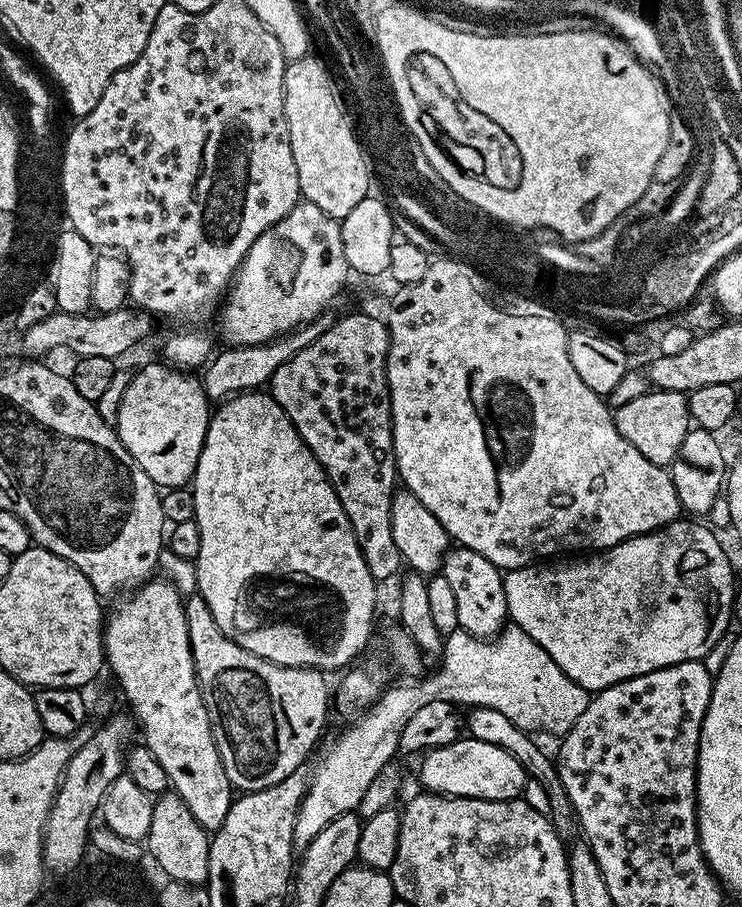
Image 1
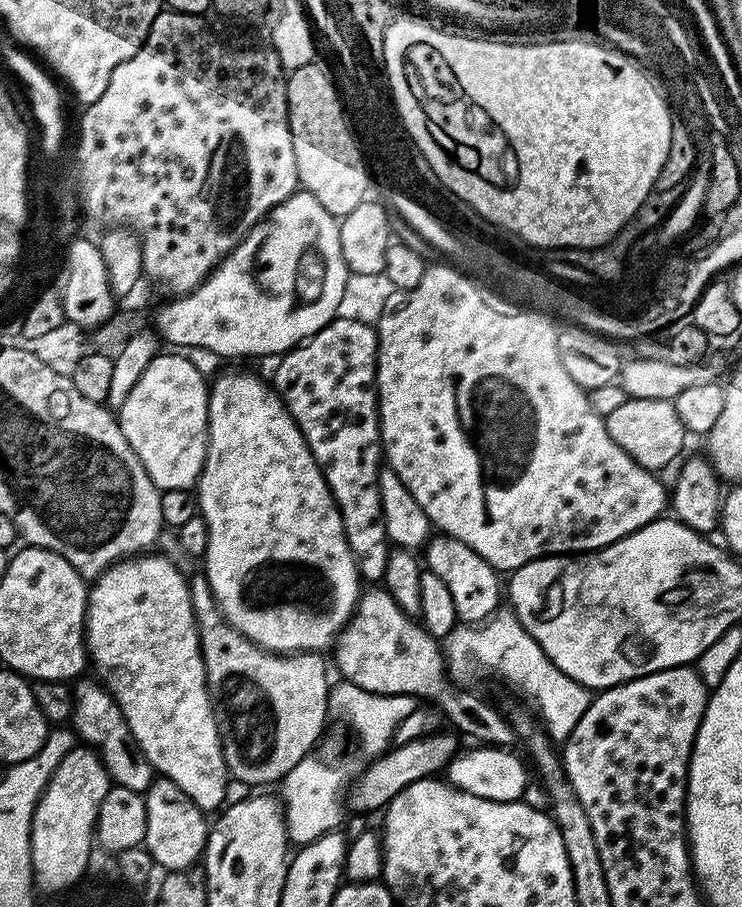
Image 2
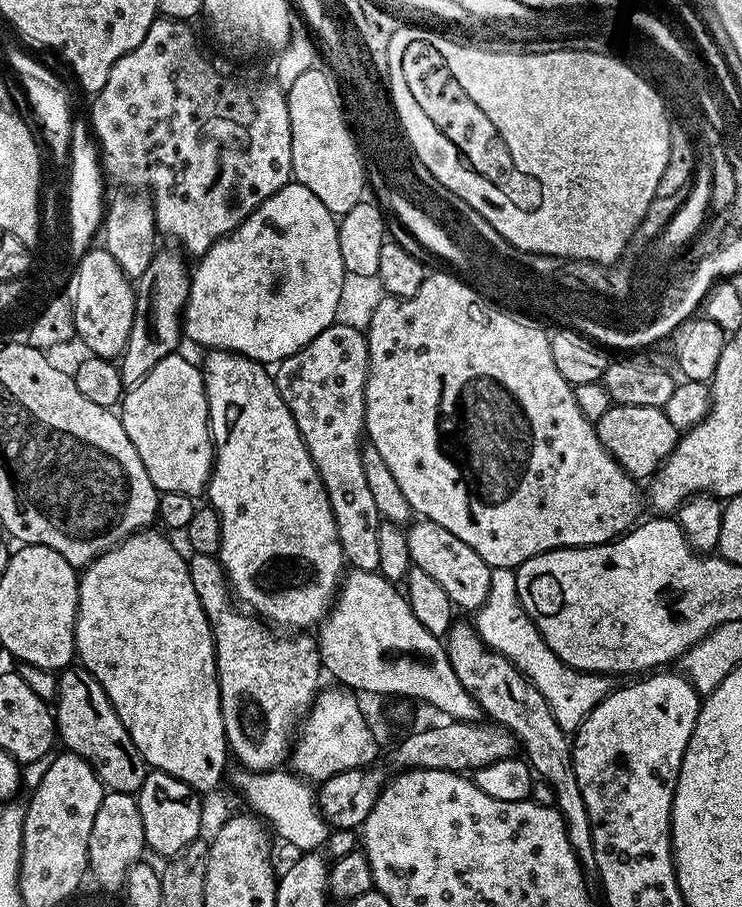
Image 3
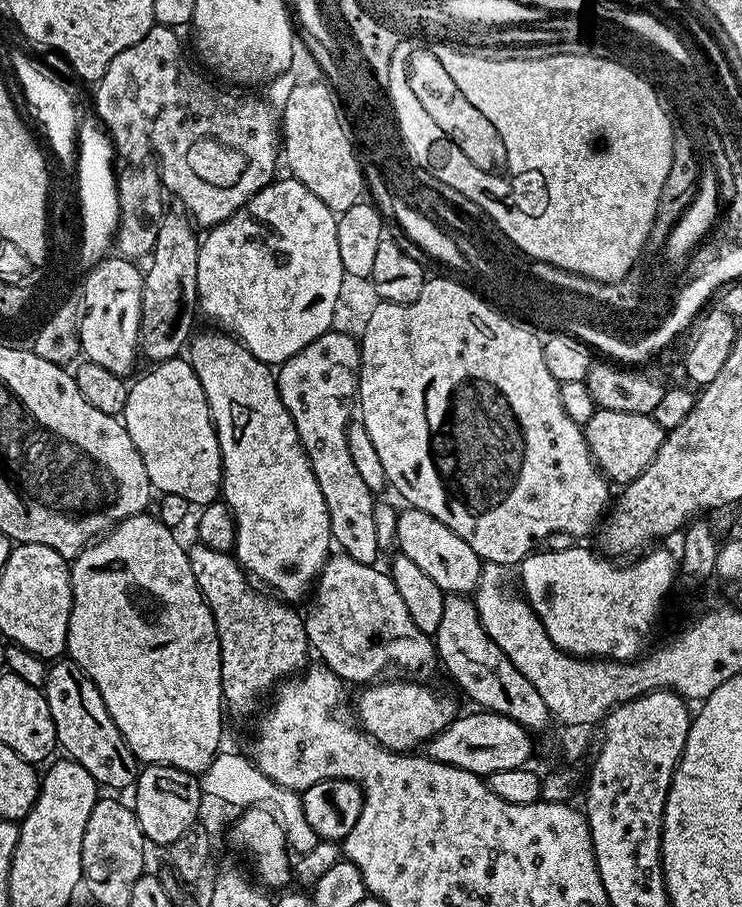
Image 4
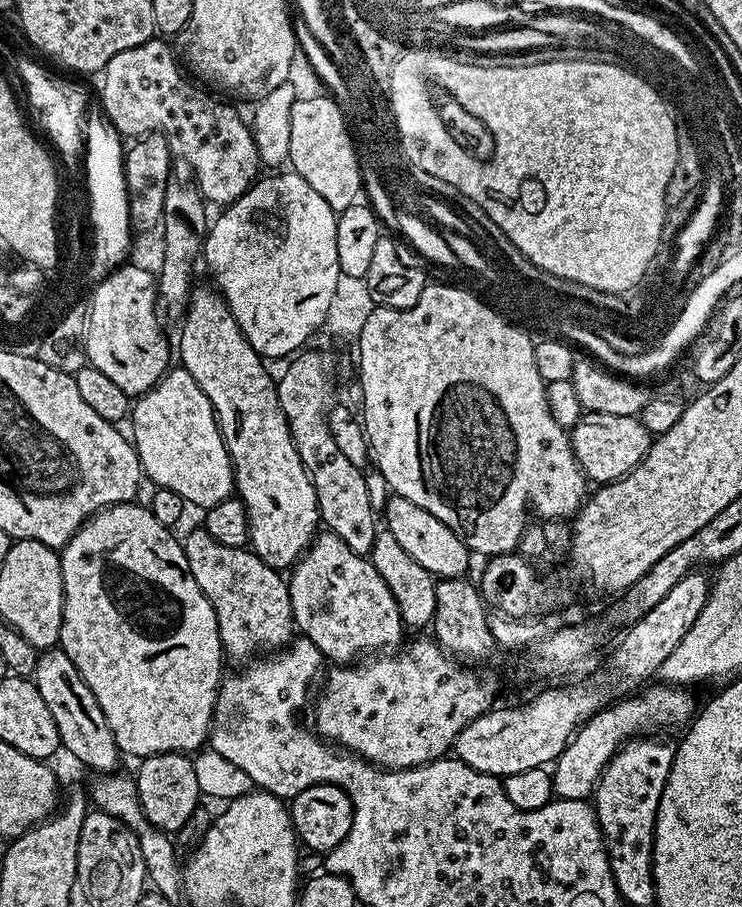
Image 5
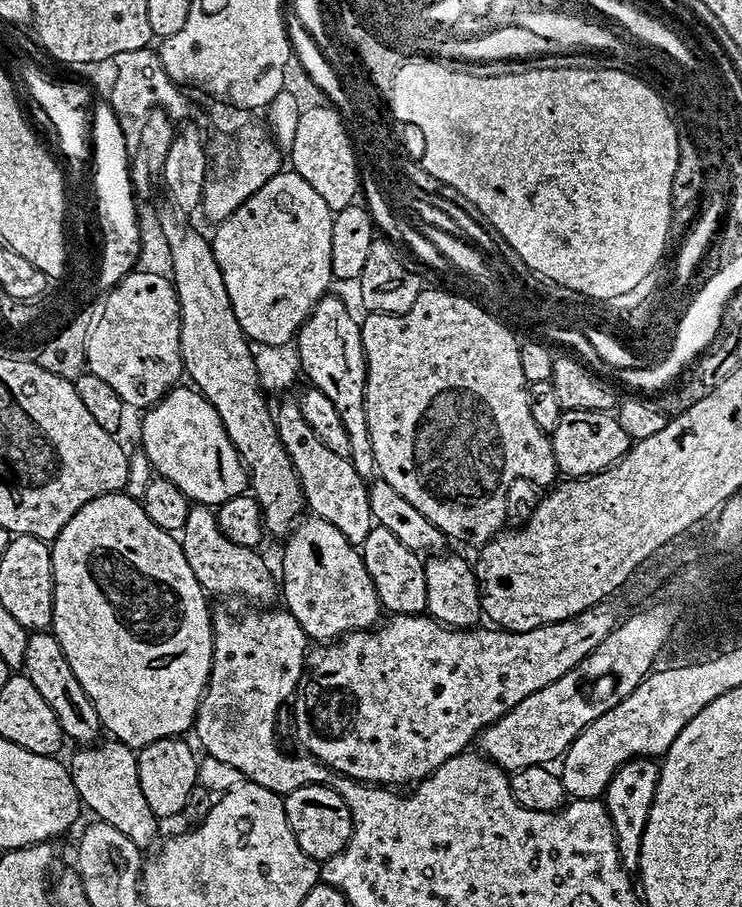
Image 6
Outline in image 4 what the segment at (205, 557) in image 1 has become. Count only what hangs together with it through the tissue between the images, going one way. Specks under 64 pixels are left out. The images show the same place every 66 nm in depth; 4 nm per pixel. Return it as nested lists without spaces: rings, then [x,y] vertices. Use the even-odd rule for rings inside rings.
[[[224,330],[215,331],[197,331],[187,345],[186,359],[192,365],[194,374],[198,374],[198,382],[202,382],[212,422],[216,426],[224,467],[222,499],[236,520],[234,555],[249,577],[255,578],[261,585],[269,584],[264,586],[279,599],[297,602],[304,595],[304,599],[309,595],[310,585],[324,569],[334,548],[326,498],[322,498],[318,478],[314,478],[314,470],[310,470],[310,462],[300,445],[298,430],[278,394],[273,369],[254,358],[254,354],[250,354],[250,350],[235,336]]]

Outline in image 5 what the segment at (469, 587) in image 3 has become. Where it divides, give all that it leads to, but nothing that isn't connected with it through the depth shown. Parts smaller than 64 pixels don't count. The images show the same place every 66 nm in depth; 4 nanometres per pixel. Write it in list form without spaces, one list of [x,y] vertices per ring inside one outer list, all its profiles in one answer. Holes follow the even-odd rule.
[[[392,494],[389,495],[386,506],[382,513],[382,520],[386,523],[386,531],[394,534],[394,538],[418,566],[422,566],[427,572],[432,573],[437,578],[460,578],[465,575],[468,568],[470,553],[467,546],[460,541],[458,534],[446,526],[446,522],[438,522],[430,510],[422,510],[414,506],[406,498]]]

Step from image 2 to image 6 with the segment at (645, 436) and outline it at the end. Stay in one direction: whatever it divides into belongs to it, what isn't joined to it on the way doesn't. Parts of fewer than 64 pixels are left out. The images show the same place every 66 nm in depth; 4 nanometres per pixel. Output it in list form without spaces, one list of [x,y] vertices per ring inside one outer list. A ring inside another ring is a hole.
[[[564,410],[550,439],[559,471],[568,478],[583,478],[605,472],[625,456],[630,437],[612,412],[598,410]]]

